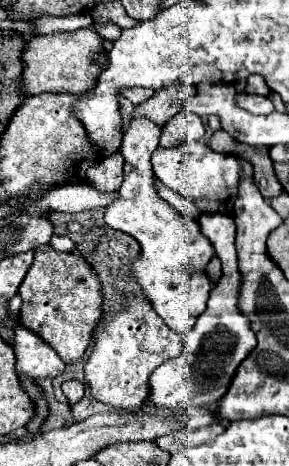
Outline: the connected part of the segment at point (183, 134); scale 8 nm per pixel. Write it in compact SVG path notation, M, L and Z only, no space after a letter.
M180 111L178 115L174 115L162 129L162 137L160 137L160 145L162 147L176 147L184 141L192 141L192 139L202 139L206 133L206 125L202 123L202 119L192 113L192 111Z

